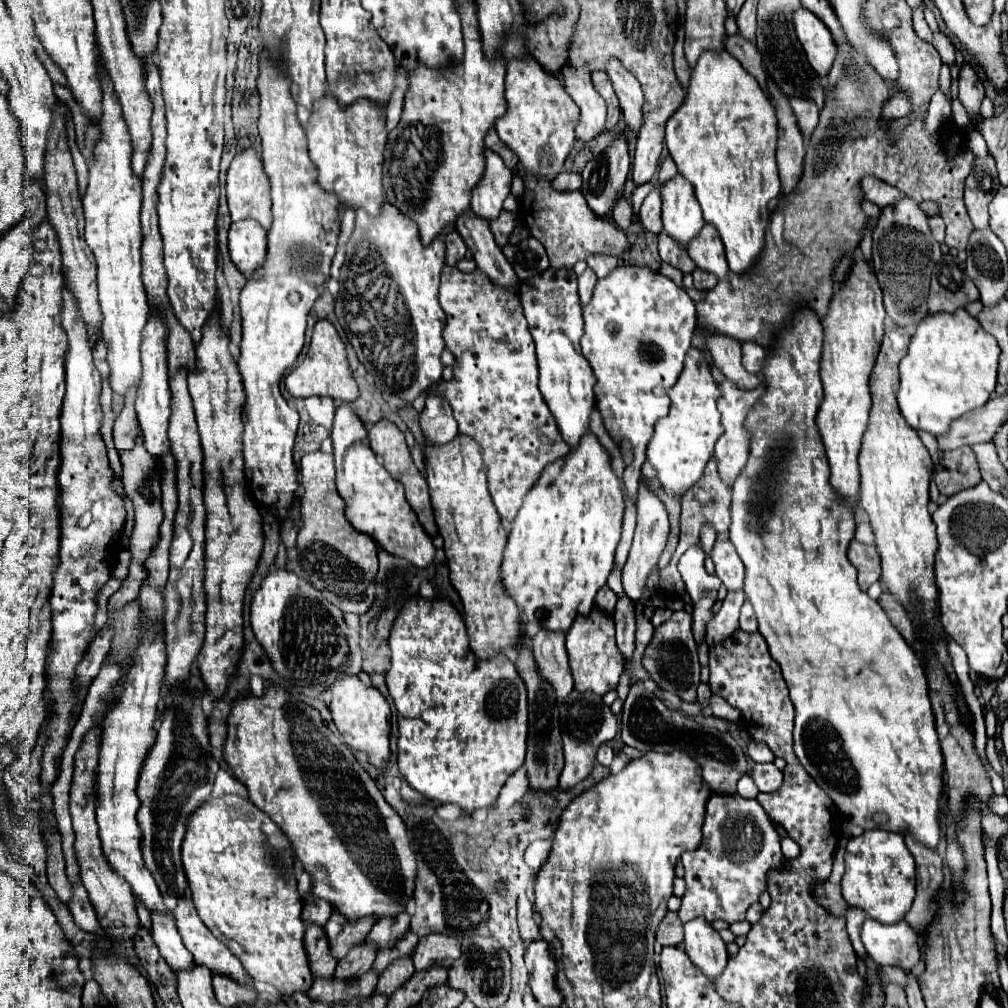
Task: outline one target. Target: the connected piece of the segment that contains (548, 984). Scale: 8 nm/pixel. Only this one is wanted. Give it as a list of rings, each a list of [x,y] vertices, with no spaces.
[[[544,940],[532,942],[524,954],[526,966],[530,966],[530,988],[540,1006],[560,1006],[562,994],[554,986],[556,962]]]

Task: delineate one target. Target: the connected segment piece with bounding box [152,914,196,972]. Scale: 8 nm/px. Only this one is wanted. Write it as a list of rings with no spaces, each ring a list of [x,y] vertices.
[[[152,914],[152,938],[162,954],[162,958],[168,962],[168,966],[176,970],[194,970],[196,962],[192,954],[184,948],[182,938],[176,930],[174,918],[170,914]]]

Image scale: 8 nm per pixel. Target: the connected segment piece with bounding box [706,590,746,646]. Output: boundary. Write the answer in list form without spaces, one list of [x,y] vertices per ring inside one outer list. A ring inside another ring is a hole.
[[[742,590],[726,594],[722,608],[708,622],[708,632],[706,632],[708,646],[716,646],[718,642],[730,638],[730,634],[738,630],[738,614],[740,614],[740,606],[744,600],[746,596]]]

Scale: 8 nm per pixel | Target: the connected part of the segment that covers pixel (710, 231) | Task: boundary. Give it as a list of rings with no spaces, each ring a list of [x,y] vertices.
[[[706,224],[702,228],[702,232],[694,238],[694,242],[690,242],[688,254],[700,270],[714,274],[718,280],[724,280],[728,276],[726,254],[722,250],[722,240],[718,238],[714,226]]]

